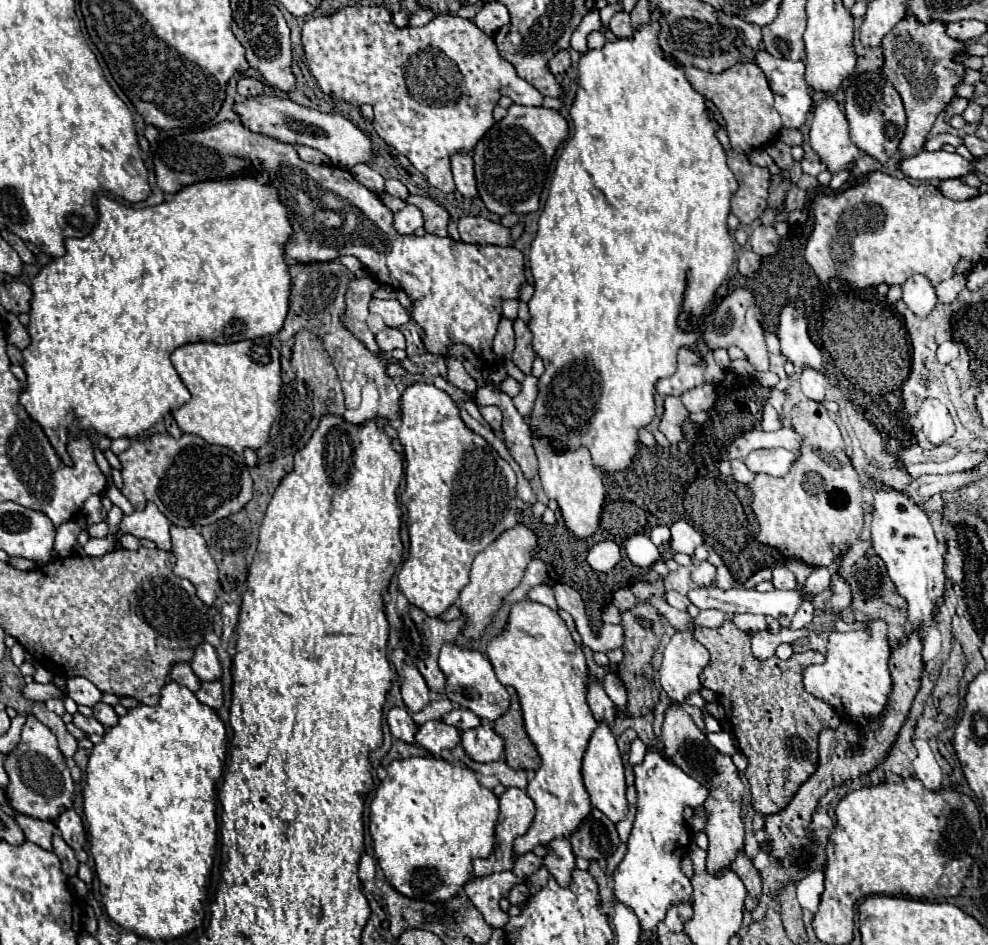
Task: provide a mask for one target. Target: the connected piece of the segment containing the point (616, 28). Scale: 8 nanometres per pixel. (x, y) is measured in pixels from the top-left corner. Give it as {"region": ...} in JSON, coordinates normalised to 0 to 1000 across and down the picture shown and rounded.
{"region":[[[623,14],[619,20],[617,20],[617,33],[623,37],[623,39],[632,39],[632,41],[638,41],[638,16],[636,14]]]}

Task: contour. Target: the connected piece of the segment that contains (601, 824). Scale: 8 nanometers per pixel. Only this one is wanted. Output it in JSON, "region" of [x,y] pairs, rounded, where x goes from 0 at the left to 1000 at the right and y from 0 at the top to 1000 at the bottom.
{"region":[[[601,856],[589,869],[585,879],[577,886],[577,892],[579,892],[579,903],[583,907],[605,911],[617,907],[626,898],[628,888],[623,881],[623,873],[613,862]]]}

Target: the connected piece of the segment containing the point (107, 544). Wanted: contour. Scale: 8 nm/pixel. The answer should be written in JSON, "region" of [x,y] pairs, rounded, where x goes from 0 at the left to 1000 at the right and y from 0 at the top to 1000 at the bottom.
{"region":[[[109,566],[107,570],[89,570],[89,575],[83,579],[83,585],[89,589],[101,589],[115,581],[113,575],[113,566]]]}

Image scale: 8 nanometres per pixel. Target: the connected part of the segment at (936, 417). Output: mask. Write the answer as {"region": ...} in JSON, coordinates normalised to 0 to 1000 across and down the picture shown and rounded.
{"region":[[[937,422],[929,435],[929,443],[935,460],[943,471],[955,469],[966,458],[966,446],[955,426],[949,422]]]}

